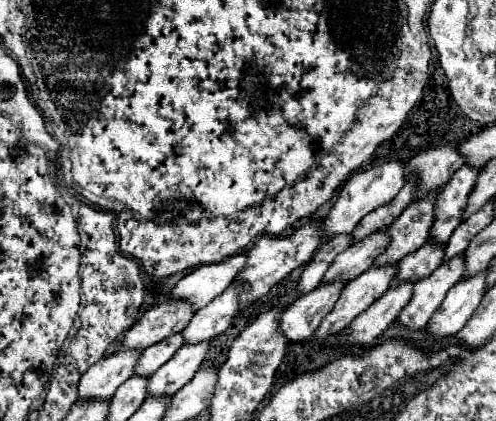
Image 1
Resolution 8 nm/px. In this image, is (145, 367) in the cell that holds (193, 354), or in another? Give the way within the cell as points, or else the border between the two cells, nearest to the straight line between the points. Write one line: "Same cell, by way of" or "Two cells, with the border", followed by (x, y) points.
Two cells, with the border (150, 376), (161, 365), (170, 361), (171, 357), (185, 344)

